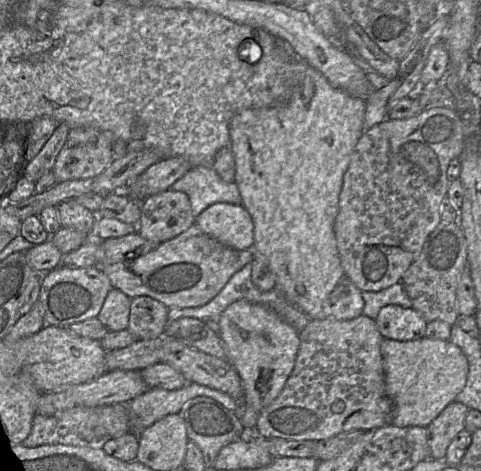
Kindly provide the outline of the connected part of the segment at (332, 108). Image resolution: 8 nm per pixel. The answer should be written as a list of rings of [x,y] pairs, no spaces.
[[[308,66],[290,100],[267,108],[244,109],[229,124],[230,147],[235,157],[235,183],[242,205],[254,224],[254,252],[263,254],[274,275],[275,287],[310,319],[353,319],[362,314],[364,301],[341,265],[334,233],[343,176],[352,152],[363,134],[366,100],[331,85],[315,68]]]

